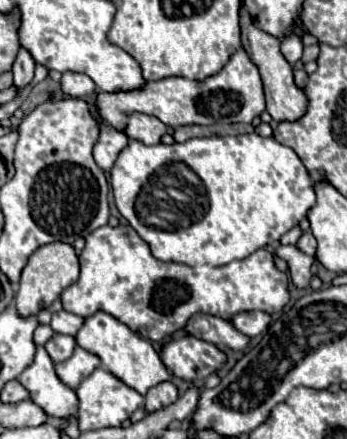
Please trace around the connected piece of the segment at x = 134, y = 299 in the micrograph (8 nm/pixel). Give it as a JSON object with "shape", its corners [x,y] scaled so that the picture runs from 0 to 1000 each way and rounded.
{"shape":[[[369,513],[340,517],[288,517],[248,540],[248,563],[231,576],[231,631],[196,658],[179,663],[179,695],[190,708],[265,722],[282,708],[300,708],[357,740],[369,740],[386,759],[421,768],[427,777],[467,777],[473,768],[524,754],[542,727],[559,713],[599,713],[634,727],[663,731],[674,718],[697,708],[767,708],[772,718],[807,713],[818,695],[836,686],[830,672],[830,631],[801,617],[784,595],[784,576],[767,567],[732,572],[720,585],[697,595],[669,595],[640,604],[634,613],[605,613],[605,604],[530,604],[530,599],[461,599],[438,576],[427,554]]]}

